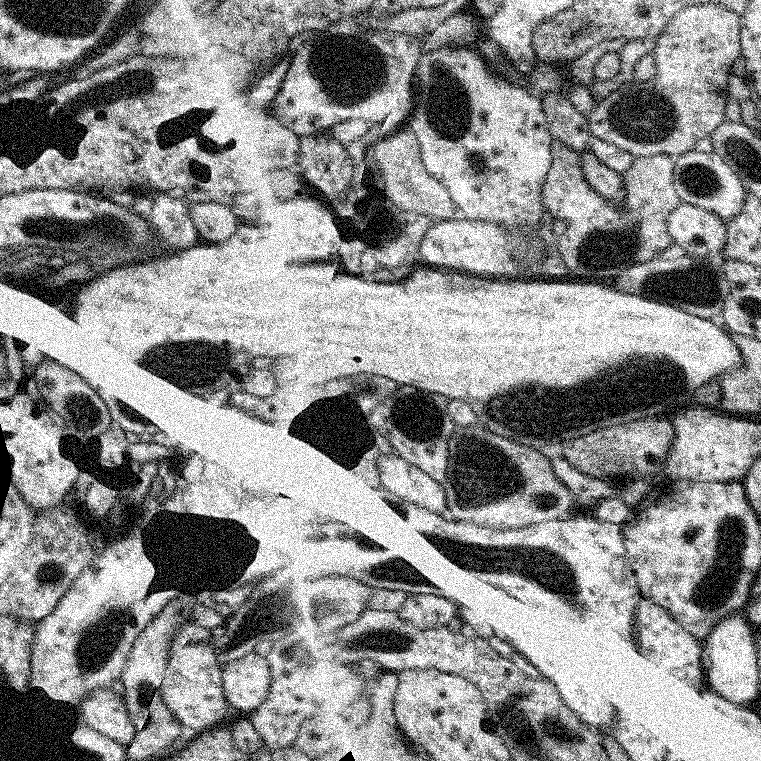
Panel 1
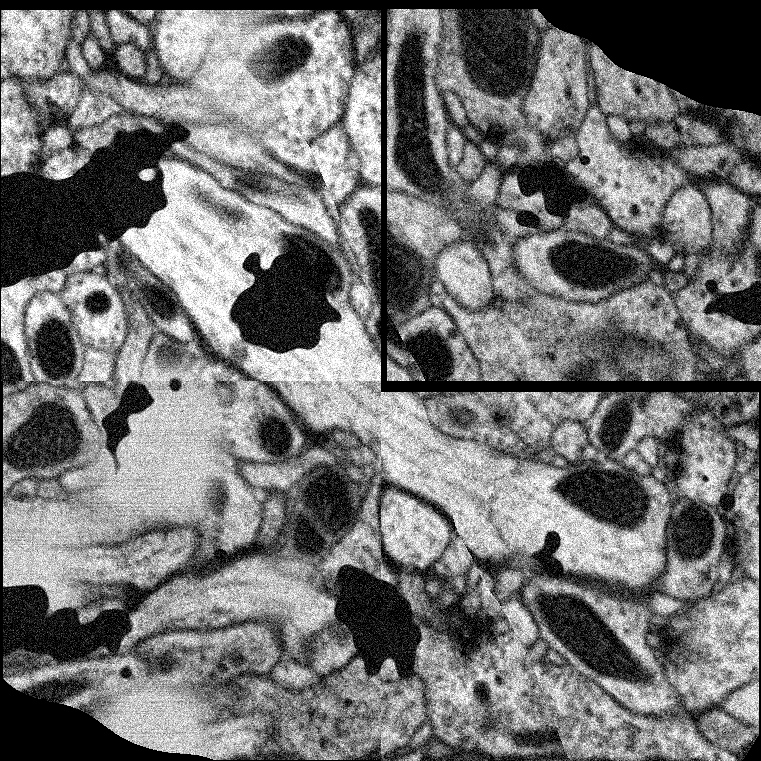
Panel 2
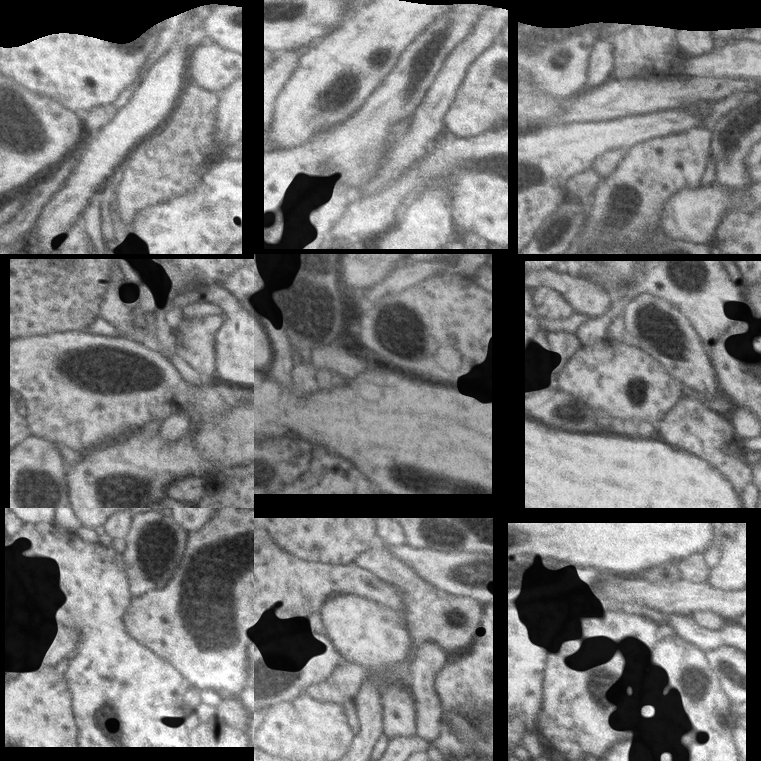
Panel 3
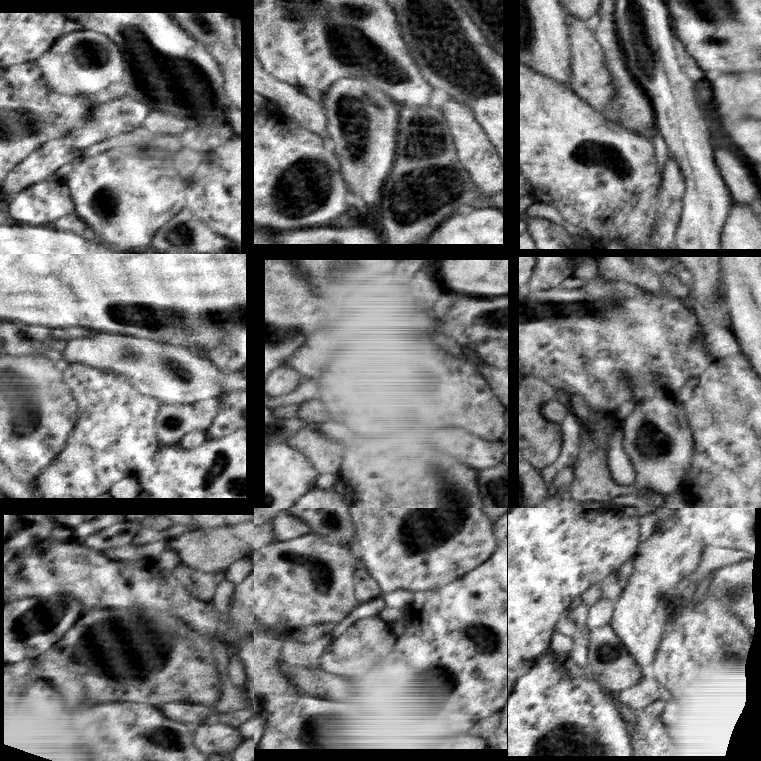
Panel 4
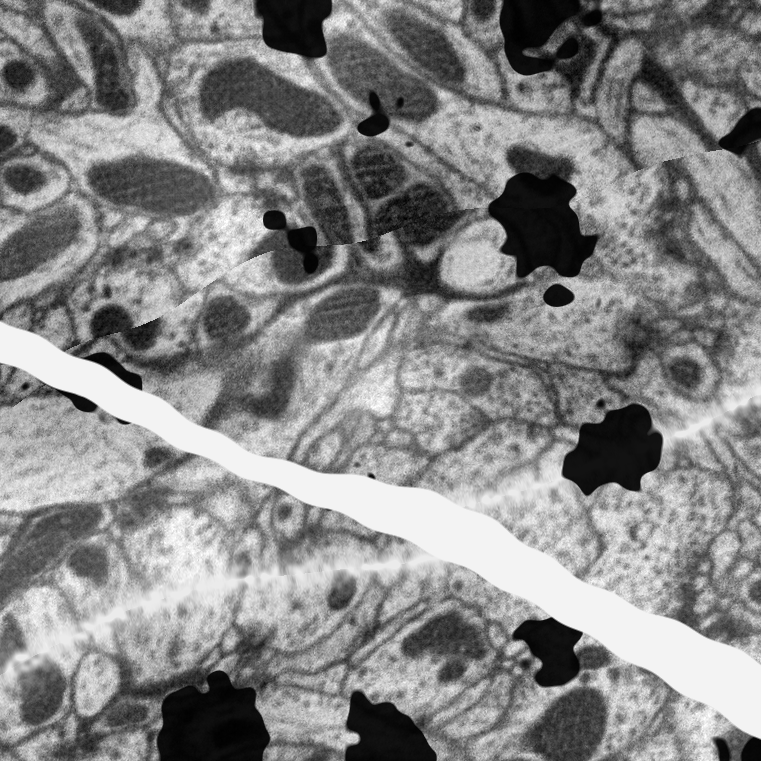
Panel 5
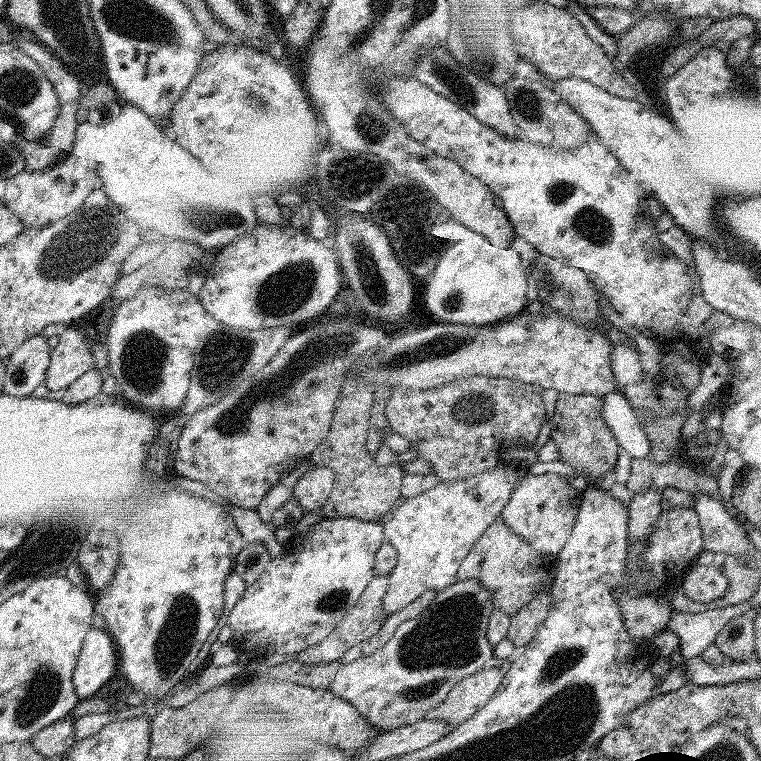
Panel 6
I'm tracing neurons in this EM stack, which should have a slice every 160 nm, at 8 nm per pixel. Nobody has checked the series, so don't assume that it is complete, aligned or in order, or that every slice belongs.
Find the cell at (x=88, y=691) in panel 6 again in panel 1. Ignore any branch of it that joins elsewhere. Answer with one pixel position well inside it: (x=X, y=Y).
(x=733, y=672)

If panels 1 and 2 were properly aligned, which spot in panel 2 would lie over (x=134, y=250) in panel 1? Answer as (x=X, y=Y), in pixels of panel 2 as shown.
(x=599, y=622)

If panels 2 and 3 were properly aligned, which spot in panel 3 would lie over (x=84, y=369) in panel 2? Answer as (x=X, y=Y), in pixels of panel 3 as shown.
(x=618, y=320)

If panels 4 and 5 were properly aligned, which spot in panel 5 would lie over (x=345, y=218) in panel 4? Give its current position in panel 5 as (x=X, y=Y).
(x=366, y=264)

